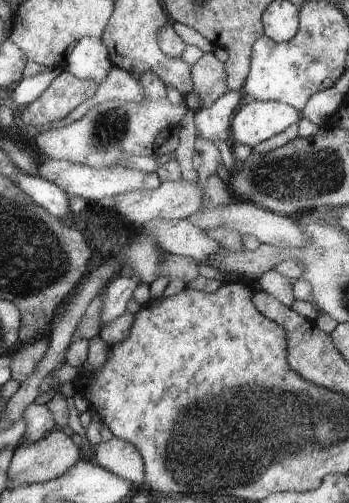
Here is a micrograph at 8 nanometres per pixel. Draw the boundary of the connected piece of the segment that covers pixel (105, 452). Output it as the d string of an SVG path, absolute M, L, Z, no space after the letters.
M110 438L106 442L98 442L94 446L92 462L110 474L128 480L130 484L142 484L144 482L144 466L140 454L120 438Z

